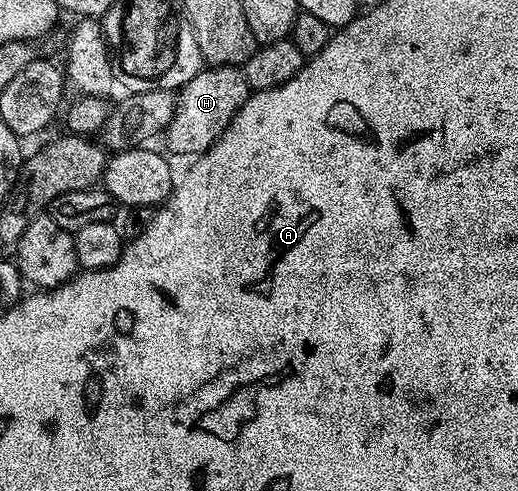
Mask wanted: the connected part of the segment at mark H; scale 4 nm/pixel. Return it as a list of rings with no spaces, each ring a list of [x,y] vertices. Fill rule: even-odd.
[[[241,66],[202,68],[176,95],[177,107],[168,129],[163,134],[164,140],[169,141],[170,148],[177,154],[204,154],[213,147],[215,140],[219,140],[219,136],[223,136],[250,93],[251,87]]]

